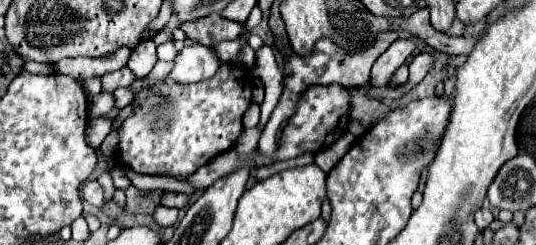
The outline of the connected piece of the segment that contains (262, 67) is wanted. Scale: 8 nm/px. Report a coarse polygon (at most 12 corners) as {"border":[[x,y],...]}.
{"border":[[273,46],[256,52],[253,76],[265,87],[258,123],[263,130],[283,92]]}

